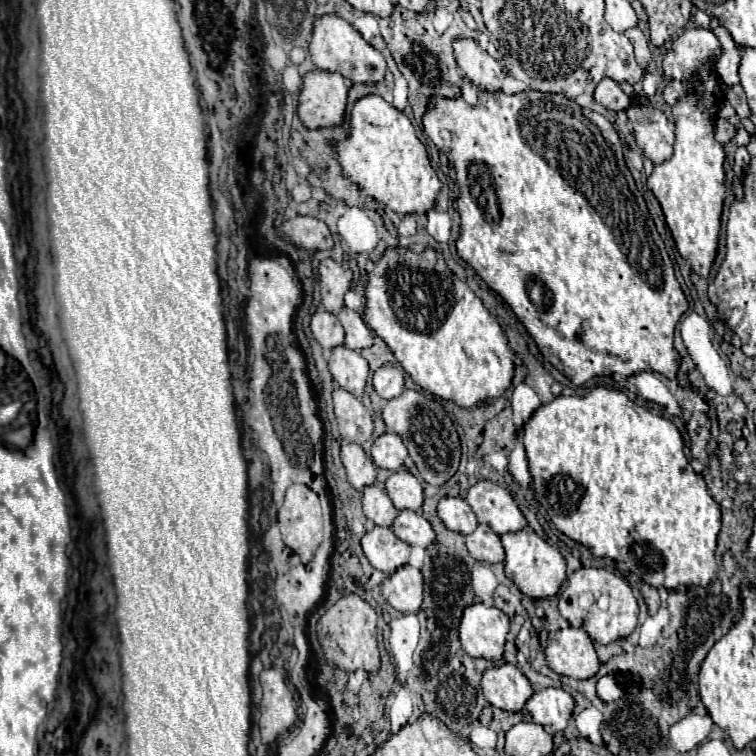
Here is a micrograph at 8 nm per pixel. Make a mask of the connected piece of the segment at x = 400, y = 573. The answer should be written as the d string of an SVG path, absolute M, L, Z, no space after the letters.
M404 566L396 570L388 580L382 584L384 598L404 614L416 614L422 604L424 582L420 570L412 566Z

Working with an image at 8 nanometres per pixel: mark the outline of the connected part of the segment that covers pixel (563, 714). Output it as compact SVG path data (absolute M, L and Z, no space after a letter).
M546 688L536 690L524 708L528 708L536 724L544 726L550 734L556 734L566 730L568 720L576 708L576 700L562 688Z

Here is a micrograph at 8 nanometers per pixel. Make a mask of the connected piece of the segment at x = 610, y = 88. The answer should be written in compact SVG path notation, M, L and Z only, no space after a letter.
M604 78L604 80L596 86L594 98L596 98L598 104L602 104L602 106L608 108L608 110L626 110L626 108L632 104L630 96L626 96L626 94L622 92L622 88L618 86L618 82L614 82L614 80L610 80L610 78Z

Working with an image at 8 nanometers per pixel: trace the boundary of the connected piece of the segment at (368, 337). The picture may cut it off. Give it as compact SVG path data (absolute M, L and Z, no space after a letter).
M344 308L340 314L338 314L344 330L346 330L346 342L344 346L346 348L352 348L352 350L364 350L364 348L370 348L374 344L374 334L372 330L366 326L366 322L362 320L362 316L350 308Z

